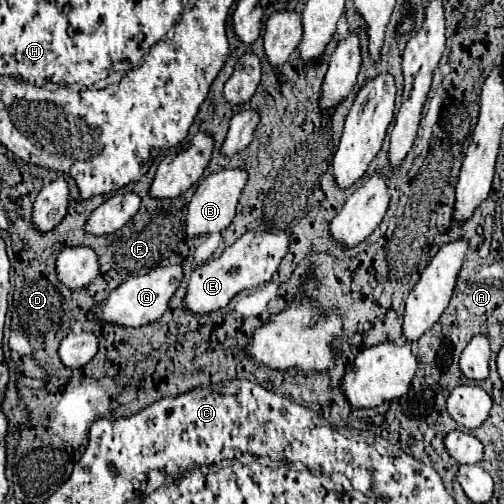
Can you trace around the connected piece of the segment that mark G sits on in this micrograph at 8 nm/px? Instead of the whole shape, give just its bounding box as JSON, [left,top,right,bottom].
[92,267,182,327]

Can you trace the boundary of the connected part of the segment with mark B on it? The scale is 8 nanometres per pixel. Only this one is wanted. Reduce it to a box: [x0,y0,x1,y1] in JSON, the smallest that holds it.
[186,169,246,239]

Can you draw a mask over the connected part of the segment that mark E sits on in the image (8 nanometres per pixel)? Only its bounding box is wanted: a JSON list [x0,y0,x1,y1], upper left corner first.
[182,231,290,315]

